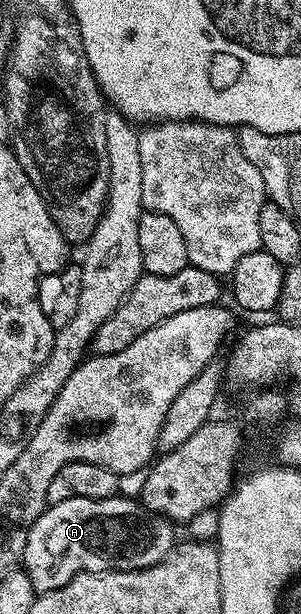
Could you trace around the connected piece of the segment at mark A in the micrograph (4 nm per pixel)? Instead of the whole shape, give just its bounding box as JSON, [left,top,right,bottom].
[21,495,177,594]

